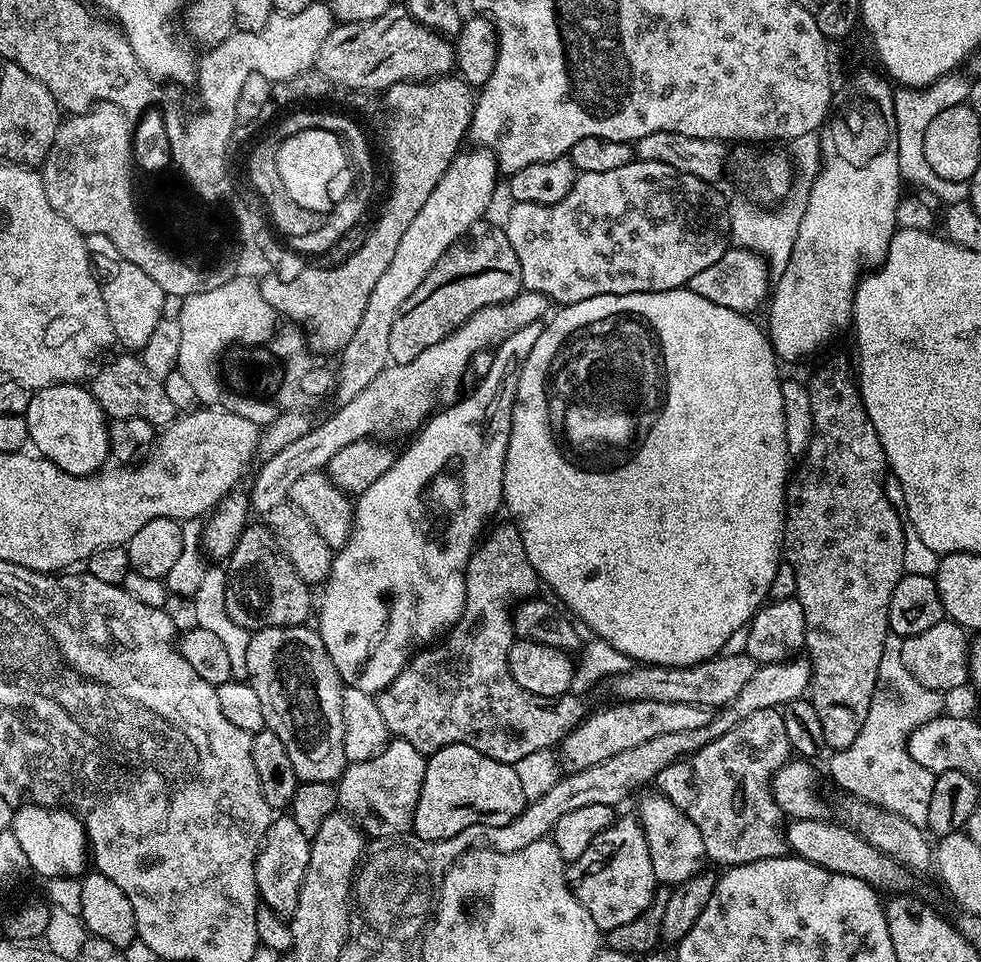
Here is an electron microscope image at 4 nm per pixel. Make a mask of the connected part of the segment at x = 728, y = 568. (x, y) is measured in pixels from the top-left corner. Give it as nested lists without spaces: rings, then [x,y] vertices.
[[[687,286],[666,290],[665,292],[635,292],[634,294],[602,294],[594,298],[586,298],[582,302],[574,302],[557,307],[551,313],[550,319],[544,324],[542,335],[538,342],[534,342],[534,350],[530,350],[530,358],[520,367],[520,377],[516,387],[516,401],[512,407],[512,429],[510,442],[506,446],[506,462],[504,463],[504,502],[511,519],[520,530],[520,537],[528,555],[530,566],[534,566],[536,575],[557,596],[559,603],[569,608],[571,615],[580,619],[592,631],[593,637],[605,640],[614,646],[615,650],[628,655],[634,662],[641,665],[660,664],[663,668],[689,668],[700,664],[704,660],[711,660],[721,651],[723,644],[730,634],[738,630],[743,624],[749,623],[752,617],[760,611],[768,600],[770,582],[774,582],[774,574],[782,562],[782,545],[784,542],[784,513],[786,511],[786,485],[790,480],[788,462],[790,455],[786,444],[786,424],[783,421],[782,390],[780,384],[782,373],[776,369],[778,357],[772,348],[772,341],[768,339],[765,329],[760,328],[752,321],[751,315],[734,310],[726,310],[726,306],[714,306],[707,298],[698,298],[698,294],[691,292]]]

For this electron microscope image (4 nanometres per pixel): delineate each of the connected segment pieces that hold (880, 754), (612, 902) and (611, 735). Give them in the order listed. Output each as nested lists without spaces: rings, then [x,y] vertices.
[[[888,635],[882,650],[882,662],[878,666],[876,693],[870,702],[866,723],[850,746],[831,753],[828,772],[833,782],[842,791],[868,804],[876,804],[872,806],[877,809],[898,814],[914,822],[916,828],[924,828],[936,776],[914,762],[908,753],[908,739],[918,726],[929,724],[935,716],[945,711],[944,700],[945,693],[922,686],[922,682],[918,682],[914,674],[902,666],[902,639]]]
[[[621,815],[610,827],[602,830],[587,850],[567,865],[566,875],[572,893],[582,906],[586,906],[590,918],[594,918],[604,934],[611,928],[634,922],[634,918],[652,905],[652,898],[658,892],[646,834],[635,815]]]
[[[639,700],[633,704],[616,702],[605,712],[589,715],[562,741],[564,756],[562,760],[568,768],[579,770],[589,768],[598,762],[606,762],[606,758],[614,758],[614,754],[622,754],[622,750],[630,750],[634,746],[642,746],[642,742],[650,742],[650,738],[658,738],[658,734],[674,734],[674,730],[698,730],[698,726],[706,726],[713,718],[713,709],[703,708],[697,704],[686,702],[654,702]]]

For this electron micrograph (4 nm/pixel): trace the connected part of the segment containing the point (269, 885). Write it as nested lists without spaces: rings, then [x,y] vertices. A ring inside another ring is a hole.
[[[291,814],[275,817],[264,842],[256,853],[256,890],[263,907],[281,914],[290,914],[298,906],[298,894],[310,862],[310,837],[298,830]]]

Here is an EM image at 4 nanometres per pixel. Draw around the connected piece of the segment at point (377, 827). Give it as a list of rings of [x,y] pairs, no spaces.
[[[395,738],[389,739],[388,745],[374,758],[370,758],[366,762],[349,764],[344,769],[336,784],[336,802],[339,811],[351,817],[365,837],[395,838],[405,835],[412,827],[414,810],[418,806],[425,763],[425,753],[414,750],[414,746],[410,746],[410,742]]]

